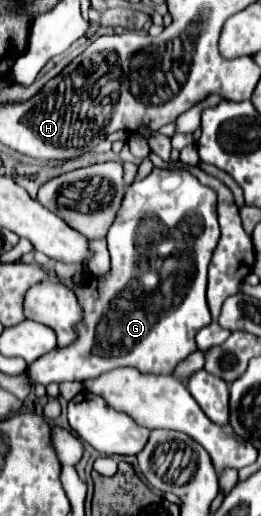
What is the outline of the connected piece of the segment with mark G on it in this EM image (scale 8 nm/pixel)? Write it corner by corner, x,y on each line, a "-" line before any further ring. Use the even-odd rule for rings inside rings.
153,167
153,171
143,179
143,181
137,181
133,183
131,187
127,187
127,193
121,201
121,207
115,215
115,221
113,225
109,227
109,233
107,233
107,243
109,243
109,255
111,255
111,269
105,273
105,275
99,275
99,277
89,277
87,281
83,281
81,285
75,285
71,279
61,279
63,285
67,285
69,289
75,291
77,295
77,301
83,309
83,319
75,325
75,335
77,339
69,345
69,347
55,347
53,351
49,351
47,355
39,357
35,363
29,365
29,375
31,375
31,383
37,385
49,385
49,383
63,383
63,381
87,381
87,379
93,379
93,377
99,377
101,373
107,373
111,369
117,369
117,367
135,367
139,369
141,373
159,373
159,375
173,375
175,367
185,361
195,349
197,349
197,343
195,343
195,335
199,333
199,329
207,327
211,323
211,313
209,313
209,307
207,307
207,299
205,299
205,287
207,287
207,265
211,261
211,255
213,255
213,249
217,247
217,241
219,241
219,223
217,223
217,193
211,189
211,187
205,187
197,181
195,175
191,175
189,171
185,169
159,169
159,167

